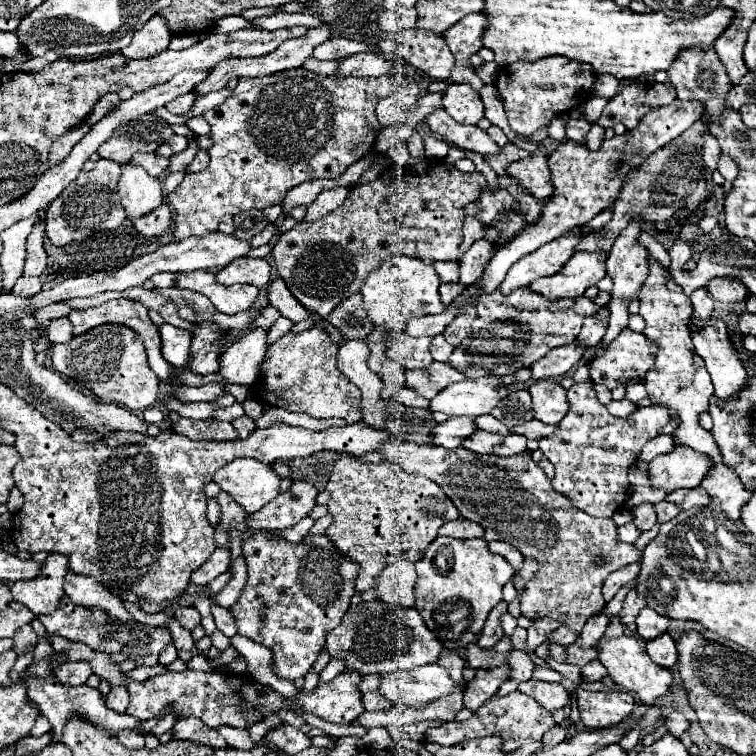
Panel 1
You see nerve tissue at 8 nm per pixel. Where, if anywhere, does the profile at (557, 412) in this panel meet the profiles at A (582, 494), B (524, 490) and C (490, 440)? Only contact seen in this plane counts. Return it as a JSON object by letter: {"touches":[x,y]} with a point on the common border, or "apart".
{"A":{"touches":[567,407]},"B":"apart","C":"apart"}

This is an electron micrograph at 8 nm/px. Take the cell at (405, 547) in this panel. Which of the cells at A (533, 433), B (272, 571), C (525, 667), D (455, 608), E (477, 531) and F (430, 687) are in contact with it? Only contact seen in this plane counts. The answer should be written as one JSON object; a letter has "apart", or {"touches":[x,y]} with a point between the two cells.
{"A":"apart","B":{"touches":[346,556]},"C":"apart","D":{"touches":[425,550]},"E":{"touches":[445,522]},"F":"apart"}

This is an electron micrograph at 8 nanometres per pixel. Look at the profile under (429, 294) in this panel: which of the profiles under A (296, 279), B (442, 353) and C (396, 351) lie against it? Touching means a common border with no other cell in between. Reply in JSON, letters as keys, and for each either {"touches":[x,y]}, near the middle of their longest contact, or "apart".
{"A":{"touches":[389,258]},"B":"apart","C":{"touches":[398,330]}}

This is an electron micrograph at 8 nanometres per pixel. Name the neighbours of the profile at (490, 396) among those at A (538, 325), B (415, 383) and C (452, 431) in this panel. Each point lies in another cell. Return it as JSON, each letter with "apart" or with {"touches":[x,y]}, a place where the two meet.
{"A":{"touches":[485,375]},"B":{"touches":[446,387]},"C":{"touches":[461,416]}}

